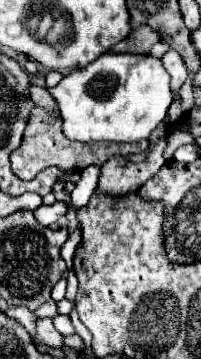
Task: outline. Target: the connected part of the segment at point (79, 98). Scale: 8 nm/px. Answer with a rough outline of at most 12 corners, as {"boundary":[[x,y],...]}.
{"boundary":[[102,53],[50,87],[68,139],[148,139],[170,75]]}

